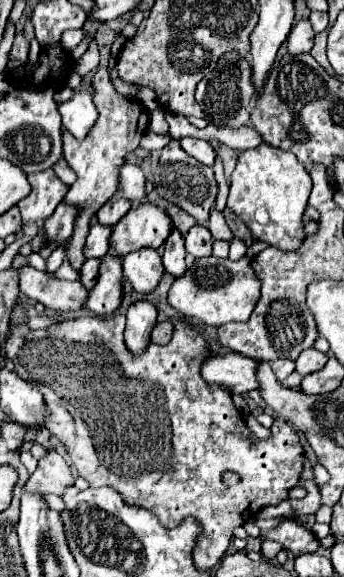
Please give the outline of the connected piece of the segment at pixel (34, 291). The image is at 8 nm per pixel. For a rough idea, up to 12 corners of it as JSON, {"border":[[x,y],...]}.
{"border":[[31,266],[17,268],[21,294],[53,312],[79,310],[87,290]]}

